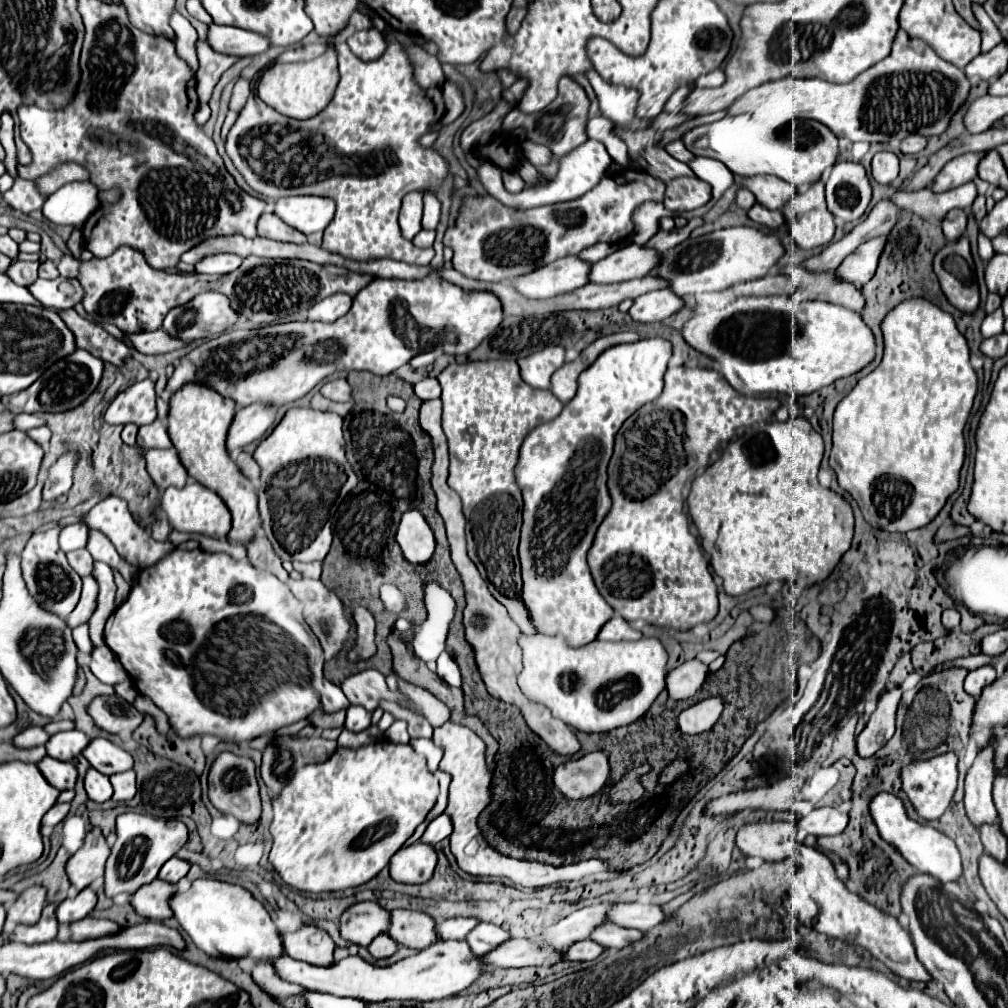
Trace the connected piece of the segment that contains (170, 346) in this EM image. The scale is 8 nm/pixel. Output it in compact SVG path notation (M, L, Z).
M162 328L154 330L154 332L142 332L142 334L128 334L128 338L132 340L134 348L142 354L164 354L164 352L172 352L172 350L180 350L184 348L188 342L174 338L170 334L166 334Z

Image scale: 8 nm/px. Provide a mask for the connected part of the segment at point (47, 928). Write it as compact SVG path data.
M46 904L42 910L42 918L34 926L16 926L10 940L24 944L42 944L54 940L56 932L58 932L56 904Z

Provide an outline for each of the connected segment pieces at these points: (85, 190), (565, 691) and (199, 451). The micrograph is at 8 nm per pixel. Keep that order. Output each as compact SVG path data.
M68 182L48 196L42 212L52 224L80 228L96 208L98 188L92 182Z
M520 634L522 672L518 686L522 694L550 708L554 718L574 726L580 732L610 732L642 718L658 694L664 690L668 654L658 638L636 642L600 642L594 640L582 648L570 648L558 636Z
M188 382L186 386L182 386L182 390L170 396L166 426L174 448L178 450L178 458L188 470L188 476L192 476L198 484L214 490L228 506L232 514L232 530L228 534L228 540L240 540L246 544L260 526L258 496L252 482L238 470L236 462L226 452L226 430L232 418L234 400L220 396L216 390L198 382Z

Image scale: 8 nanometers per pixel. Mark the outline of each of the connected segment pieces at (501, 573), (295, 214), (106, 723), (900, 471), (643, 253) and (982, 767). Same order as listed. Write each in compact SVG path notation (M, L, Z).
M484 360L484 362L466 362L466 364L450 364L446 366L440 374L438 374L438 382L442 386L442 402L444 402L444 414L442 414L442 428L444 434L448 438L448 448L450 448L450 476L448 476L448 484L460 494L462 498L462 506L464 506L464 516L466 516L466 538L468 538L468 552L474 560L474 564L478 566L478 562L484 568L484 576L486 582L494 588L494 592L504 594L504 596L518 596L522 590L522 578L518 578L518 582L514 582L514 566L518 566L518 542L520 542L520 526L522 526L522 494L520 488L514 480L514 466L518 462L518 450L520 444L524 440L524 436L536 426L546 420L554 420L560 412L562 412L562 402L550 392L550 390L536 390L532 386L528 386L518 372L518 364L514 360Z
M288 196L278 198L274 212L302 234L322 232L334 218L336 202L324 196Z
M112 694L112 696L98 696L90 702L88 714L96 722L98 728L118 734L118 732L132 732L136 730L144 716L124 698Z
M916 298L914 302L898 304L882 322L882 332L882 364L858 380L852 392L836 406L830 468L836 472L840 488L856 500L870 526L886 532L910 532L926 526L942 510L948 496L958 490L964 462L962 430L972 410L978 378L970 366L966 338L958 332L954 318L928 300Z
M630 244L606 256L604 260L592 264L590 282L612 284L612 282L642 278L648 276L652 270L656 270L658 262L660 262L658 250Z
M990 738L990 742L982 750L978 750L976 760L966 774L964 804L966 814L974 826L980 826L982 822L994 822L994 818L998 818L992 802L992 780L996 774L994 750L996 738Z

